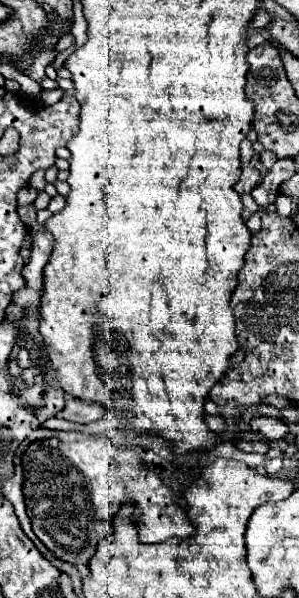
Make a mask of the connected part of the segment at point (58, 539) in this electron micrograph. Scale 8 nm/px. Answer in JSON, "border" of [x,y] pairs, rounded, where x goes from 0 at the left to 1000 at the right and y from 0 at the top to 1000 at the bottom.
{"border":[[[201,722],[167,736],[107,739],[74,763],[74,779],[87,853],[114,893],[187,933],[241,946],[294,946],[341,900],[375,893],[375,873],[415,843],[455,849],[435,866],[462,880],[475,910],[649,893],[649,876],[602,849],[589,826],[528,793],[462,779],[448,746],[381,746],[361,732],[274,722]]]}

